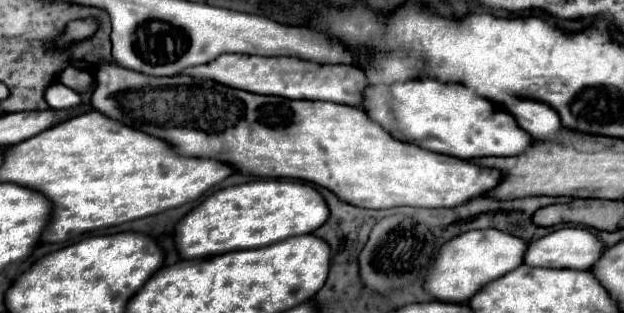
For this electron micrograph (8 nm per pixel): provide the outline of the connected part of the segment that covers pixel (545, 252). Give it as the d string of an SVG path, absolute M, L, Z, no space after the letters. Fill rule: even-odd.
M560 228L536 242L530 242L524 264L588 270L588 266L600 258L600 250L604 248L604 242L586 228Z

